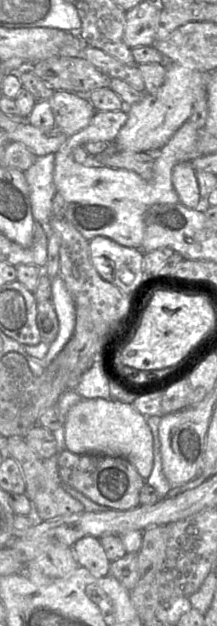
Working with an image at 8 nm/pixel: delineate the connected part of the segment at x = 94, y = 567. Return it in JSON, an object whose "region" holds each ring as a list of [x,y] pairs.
{"region":[[[84,536],[72,545],[72,549],[78,564],[86,568],[93,576],[109,575],[110,561],[99,538]]]}

